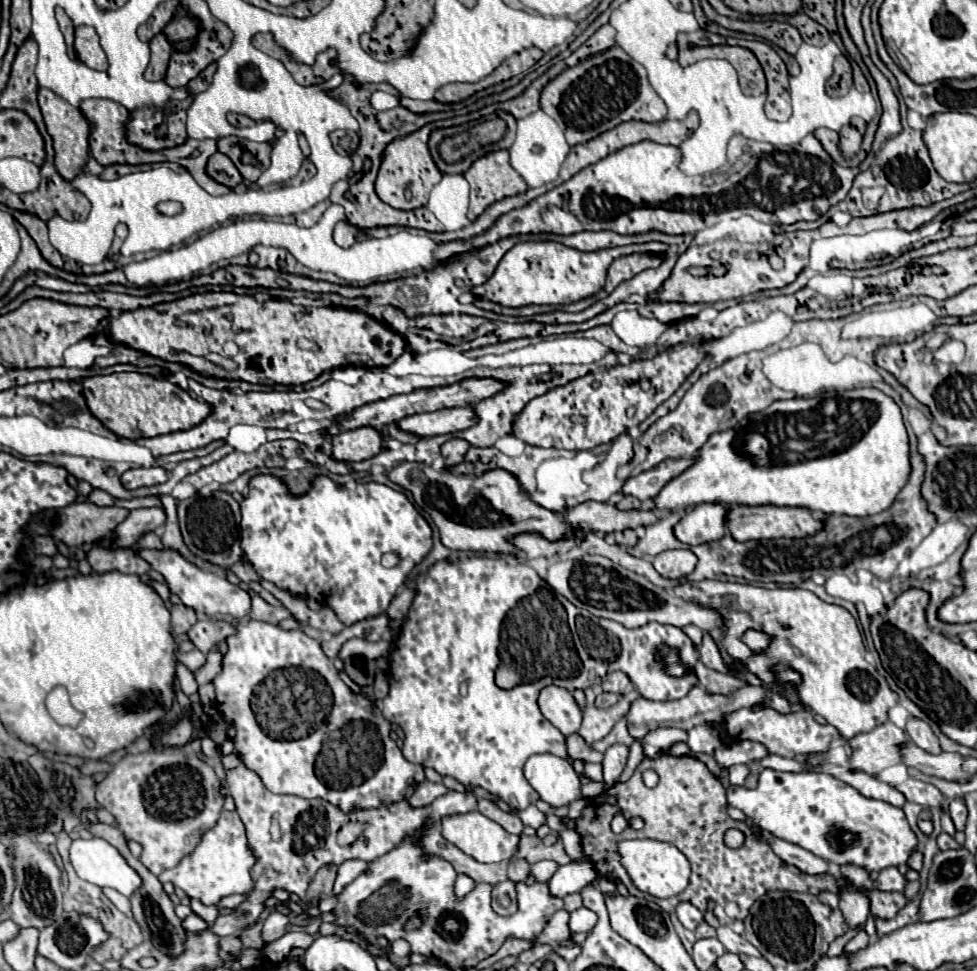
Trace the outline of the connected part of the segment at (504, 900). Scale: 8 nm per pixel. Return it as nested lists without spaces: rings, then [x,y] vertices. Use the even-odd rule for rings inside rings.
[[[511,880],[493,886],[493,910],[497,914],[513,914],[517,910],[517,892]]]

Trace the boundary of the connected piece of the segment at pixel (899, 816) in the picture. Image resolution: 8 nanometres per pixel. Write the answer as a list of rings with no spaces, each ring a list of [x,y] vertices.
[[[763,770],[759,774],[759,786],[753,790],[729,786],[727,802],[745,812],[761,830],[821,856],[831,866],[857,864],[869,872],[879,872],[887,866],[905,864],[917,848],[917,838],[901,808],[865,798],[831,774]]]

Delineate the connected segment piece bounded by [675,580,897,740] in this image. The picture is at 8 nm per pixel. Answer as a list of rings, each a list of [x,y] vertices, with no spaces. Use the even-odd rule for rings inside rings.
[[[701,580],[685,582],[675,594],[687,602],[715,610],[723,618],[721,646],[747,672],[765,684],[775,684],[773,666],[785,664],[801,674],[801,682],[793,686],[803,706],[823,716],[835,726],[843,740],[871,732],[887,720],[887,710],[897,704],[897,694],[887,686],[885,678],[865,662],[865,646],[855,618],[841,606],[819,600],[809,590],[799,588],[757,588],[737,582]],[[747,630],[769,634],[771,642],[763,652],[753,652],[741,638]]]

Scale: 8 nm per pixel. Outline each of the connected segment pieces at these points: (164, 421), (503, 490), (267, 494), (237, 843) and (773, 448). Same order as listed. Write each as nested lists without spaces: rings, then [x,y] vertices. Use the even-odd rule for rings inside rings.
[[[111,374],[111,376],[93,376],[85,378],[83,396],[89,404],[93,416],[97,416],[111,432],[119,438],[155,438],[161,434],[171,434],[179,430],[189,430],[201,424],[211,414],[211,404],[193,398],[175,384],[153,378],[145,374]]]
[[[405,462],[389,470],[387,476],[397,486],[411,492],[415,504],[435,522],[441,544],[451,550],[513,552],[507,542],[509,536],[515,536],[517,532],[541,532],[547,540],[559,540],[573,532],[557,512],[531,502],[509,472],[493,470],[485,472],[485,476],[473,478],[453,474],[449,470],[435,472],[431,466],[423,466],[421,462]]]
[[[255,476],[249,482],[249,496],[241,502],[241,514],[241,548],[245,552],[245,560],[255,568],[255,572],[281,590],[289,590],[295,596],[315,598],[317,602],[331,606],[345,626],[383,614],[411,568],[419,564],[433,546],[429,524],[407,496],[377,482],[357,484],[355,490],[347,490],[325,476],[317,476],[311,492],[295,498],[287,492],[279,478]],[[387,552],[399,558],[397,566],[381,566],[381,556]]]
[[[223,810],[217,824],[201,836],[201,842],[195,846],[191,854],[187,854],[173,870],[165,870],[159,874],[161,882],[173,882],[181,888],[189,898],[197,898],[203,904],[215,904],[223,896],[249,892],[251,886],[251,852],[245,840],[245,828],[237,816],[237,812]],[[221,856],[225,856],[221,860]]]
[[[857,388],[857,390],[847,390],[847,392],[827,392],[817,398],[791,398],[791,400],[777,400],[769,408],[757,414],[749,414],[745,420],[741,420],[735,428],[715,432],[699,450],[699,456],[695,464],[691,464],[685,472],[669,480],[663,490],[653,498],[653,510],[677,510],[677,508],[687,508],[687,506],[697,506],[697,504],[725,504],[725,506],[763,506],[763,504],[773,504],[773,506],[799,506],[799,508],[809,508],[809,510],[819,510],[823,514],[837,514],[837,516],[873,516],[889,508],[893,504],[897,492],[905,486],[905,480],[909,476],[911,464],[909,464],[909,440],[907,440],[907,430],[901,420],[899,406],[885,396],[877,388]]]

